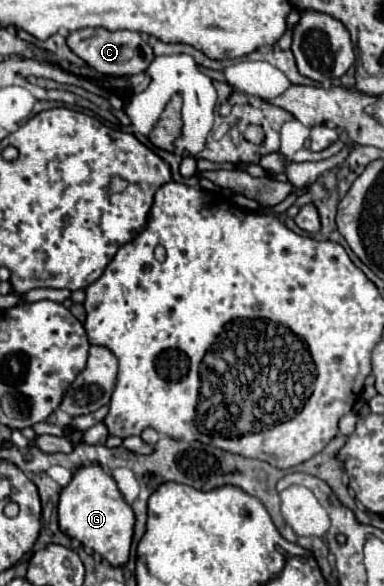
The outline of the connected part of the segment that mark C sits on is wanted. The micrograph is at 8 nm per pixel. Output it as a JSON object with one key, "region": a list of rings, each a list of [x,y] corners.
{"region":[[[81,28],[69,34],[67,46],[93,70],[105,76],[133,76],[145,72],[147,66],[153,62],[155,54],[151,46],[141,38],[139,32],[131,30],[115,30],[109,32],[105,28]]]}

